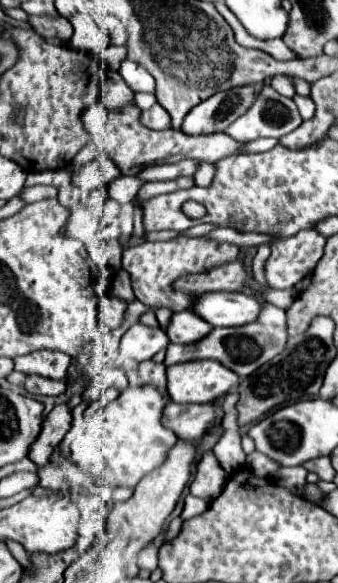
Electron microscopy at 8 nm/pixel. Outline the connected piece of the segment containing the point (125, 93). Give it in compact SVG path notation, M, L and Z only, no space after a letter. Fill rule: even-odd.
M109 72L105 78L105 84L101 88L101 102L109 110L117 110L117 108L129 104L131 100L133 100L133 92L129 90L129 86L125 86L125 82L121 80L121 76L117 72Z

